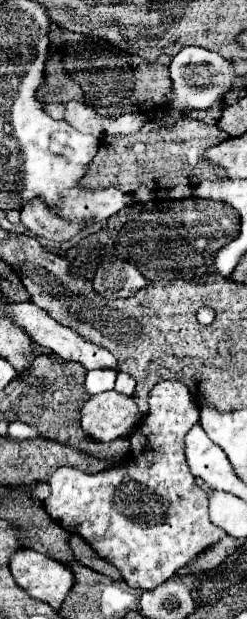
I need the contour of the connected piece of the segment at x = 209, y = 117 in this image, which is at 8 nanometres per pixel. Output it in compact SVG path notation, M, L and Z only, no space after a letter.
M216 103L216 107L210 107L210 109L206 109L206 111L184 111L184 113L186 113L186 117L190 117L190 119L198 119L198 121L202 121L202 123L216 125L218 119L222 117L222 105Z

